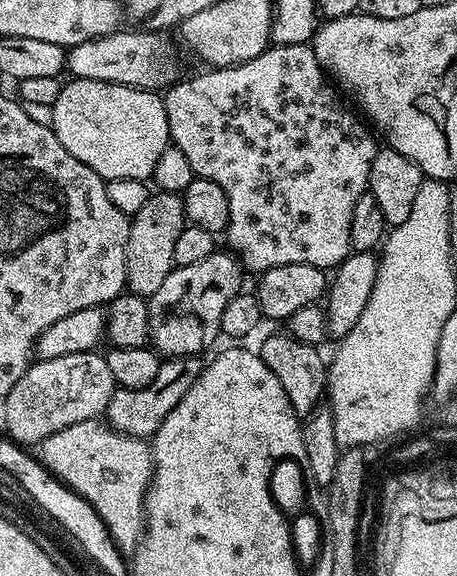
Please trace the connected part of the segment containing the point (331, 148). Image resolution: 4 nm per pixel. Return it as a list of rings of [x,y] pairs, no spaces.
[[[271,45],[261,55],[257,55],[257,59],[231,65],[228,69],[208,68],[203,72],[207,73],[187,77],[184,81],[176,80],[162,94],[163,106],[165,115],[169,119],[170,144],[177,146],[184,153],[185,159],[189,159],[189,167],[193,167],[196,177],[204,177],[217,183],[217,187],[225,191],[225,199],[229,199],[229,223],[225,230],[225,238],[227,237],[228,243],[231,244],[230,252],[238,257],[244,270],[251,272],[252,269],[252,274],[255,275],[282,265],[312,265],[324,271],[334,270],[346,259],[347,254],[352,252],[349,227],[353,223],[353,207],[357,207],[357,199],[361,199],[361,195],[368,192],[367,180],[371,170],[371,160],[377,152],[377,144],[375,145],[374,139],[371,138],[372,130],[362,120],[359,122],[339,102],[340,94],[325,76],[319,60],[315,58],[314,48],[307,45]]]

